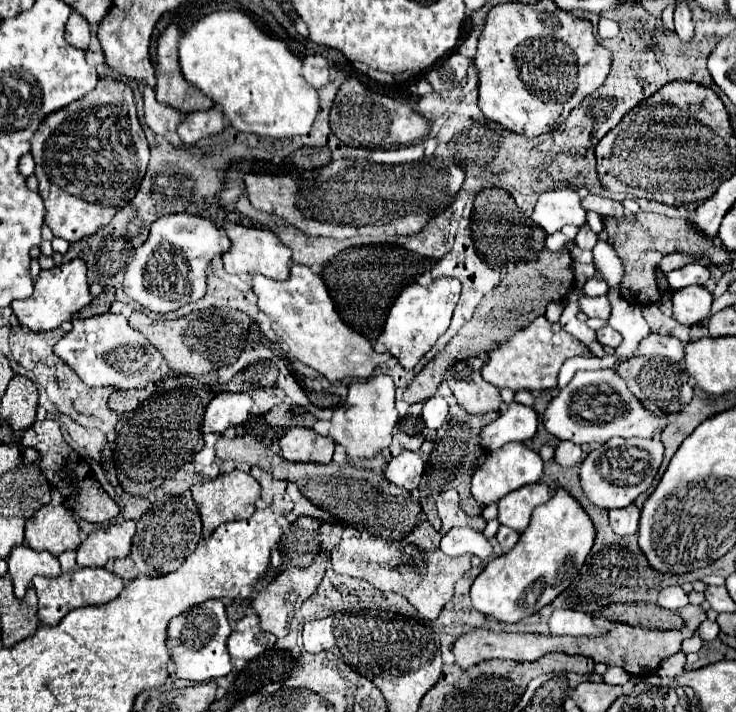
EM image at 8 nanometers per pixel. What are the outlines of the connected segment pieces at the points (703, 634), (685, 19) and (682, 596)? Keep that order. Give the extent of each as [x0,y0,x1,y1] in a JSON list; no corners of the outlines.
[[697,621,719,641],[675,1,693,41],[657,587,689,611]]

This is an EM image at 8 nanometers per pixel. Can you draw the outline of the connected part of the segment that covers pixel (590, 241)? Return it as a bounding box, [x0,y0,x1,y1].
[575,225,599,249]

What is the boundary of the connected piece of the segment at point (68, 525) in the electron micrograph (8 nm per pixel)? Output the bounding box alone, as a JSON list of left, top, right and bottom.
[25,505,81,555]

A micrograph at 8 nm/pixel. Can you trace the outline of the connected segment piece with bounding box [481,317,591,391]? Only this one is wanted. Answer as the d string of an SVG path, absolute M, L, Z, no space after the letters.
M537 317L525 329L517 331L513 337L501 343L497 349L489 351L489 361L483 365L481 373L485 381L499 389L509 387L513 391L543 391L557 385L557 373L561 365L575 355L591 355L591 351L583 341L563 331L559 323L549 323L547 317Z

